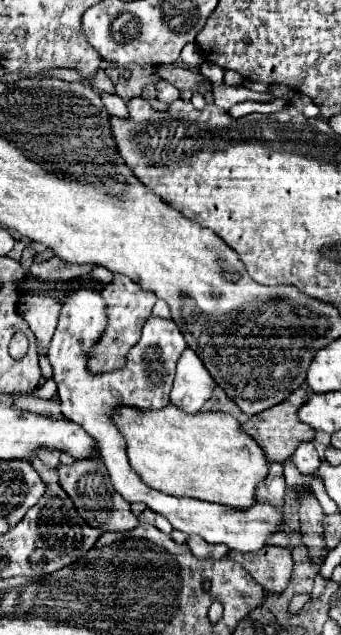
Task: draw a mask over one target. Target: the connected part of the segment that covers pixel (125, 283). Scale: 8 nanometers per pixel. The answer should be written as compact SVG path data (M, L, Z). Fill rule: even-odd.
M115 275L115 279L111 283L103 283L99 295L107 303L107 327L89 353L87 369L91 373L109 373L109 371L115 371L125 365L127 353L137 345L137 341L141 337L141 329L143 329L145 321L151 317L151 309L153 309L157 297L151 291L143 291L139 285L135 285L131 279L127 279L123 275Z

